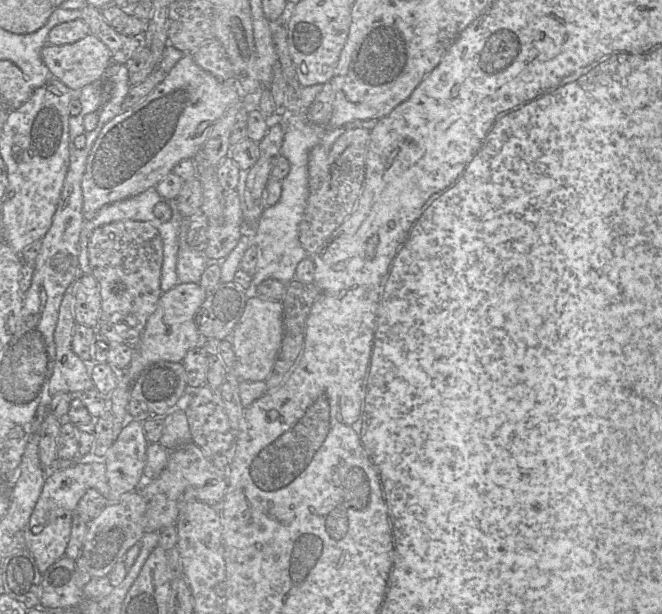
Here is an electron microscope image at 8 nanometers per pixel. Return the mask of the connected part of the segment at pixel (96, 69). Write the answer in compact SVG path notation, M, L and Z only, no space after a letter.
M92 33L72 44L51 45L48 43L41 50L41 58L51 76L60 80L72 93L77 93L84 86L98 81L112 63L109 48Z

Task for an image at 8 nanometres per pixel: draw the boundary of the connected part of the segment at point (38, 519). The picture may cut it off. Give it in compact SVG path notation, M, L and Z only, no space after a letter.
M76 462L66 468L51 469L47 473L41 495L28 525L23 529L27 549L32 553L42 574L57 560L65 556L71 536L73 511L90 488L98 490L107 498L110 488L104 462Z

